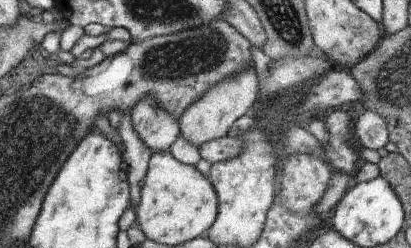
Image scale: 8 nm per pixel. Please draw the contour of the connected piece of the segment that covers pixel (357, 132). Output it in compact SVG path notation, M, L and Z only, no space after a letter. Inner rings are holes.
M365 112L353 122L353 135L358 146L377 151L388 143L385 117Z

